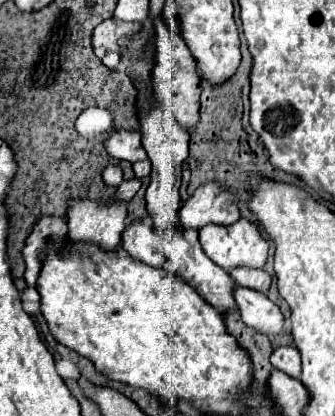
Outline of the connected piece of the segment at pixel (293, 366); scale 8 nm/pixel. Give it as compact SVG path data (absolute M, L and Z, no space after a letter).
M293 345L291 347L279 347L271 355L271 365L275 369L281 369L283 373L287 373L289 377L297 379L301 373L301 355Z

